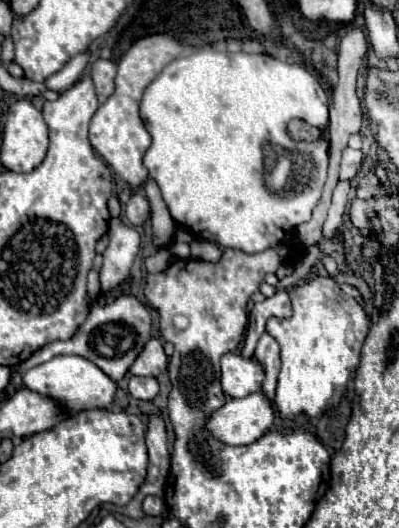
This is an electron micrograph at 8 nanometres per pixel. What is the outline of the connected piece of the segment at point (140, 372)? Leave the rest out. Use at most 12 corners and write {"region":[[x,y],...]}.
{"region":[[152,338],[130,376],[162,376],[168,368],[162,342]]}

